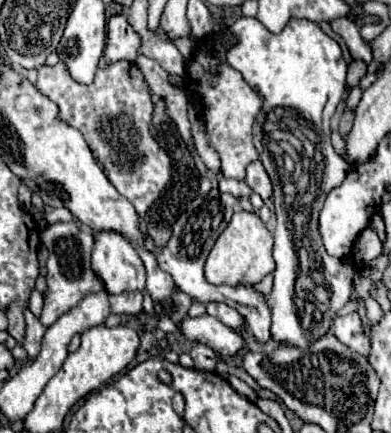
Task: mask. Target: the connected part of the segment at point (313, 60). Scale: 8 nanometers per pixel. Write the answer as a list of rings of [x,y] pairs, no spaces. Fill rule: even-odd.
[[[243,16],[243,18],[237,18],[229,28],[225,28],[223,32],[219,32],[219,34],[217,34],[217,40],[219,40],[221,44],[225,44],[225,42],[227,42],[227,34],[233,34],[233,36],[237,38],[237,44],[233,44],[233,46],[229,46],[229,48],[225,50],[225,62],[227,62],[233,70],[237,70],[253,90],[257,90],[257,92],[263,96],[263,108],[261,108],[261,114],[257,116],[257,118],[259,118],[259,150],[257,150],[257,152],[259,152],[259,158],[261,158],[261,162],[263,162],[263,166],[265,166],[265,170],[267,170],[267,174],[269,174],[269,178],[271,178],[271,184],[273,184],[275,214],[277,214],[275,246],[273,246],[273,260],[275,260],[277,266],[275,266],[275,270],[273,270],[273,290],[271,290],[271,294],[267,296],[267,306],[269,306],[269,310],[271,310],[271,338],[273,338],[277,344],[289,344],[289,346],[297,346],[297,348],[307,348],[311,342],[315,342],[317,338],[321,338],[321,336],[325,336],[325,334],[329,332],[331,322],[333,322],[333,316],[349,302],[351,284],[353,284],[353,268],[351,268],[351,264],[349,264],[349,262],[343,262],[343,260],[339,260],[339,258],[329,256],[329,254],[323,250],[323,242],[321,242],[319,230],[317,230],[319,210],[321,210],[327,194],[329,194],[335,186],[339,186],[339,182],[343,182],[343,178],[347,176],[347,170],[351,168],[351,166],[347,166],[347,162],[343,162],[343,158],[335,152],[330,140],[330,117],[345,95],[347,62],[343,60],[343,54],[341,54],[339,44],[337,44],[333,38],[329,38],[315,22],[305,20],[305,18],[301,18],[301,20],[299,20],[299,18],[291,18],[291,20],[287,22],[287,26],[285,26],[279,34],[273,34],[273,32],[269,32],[257,18],[245,18],[245,16]],[[307,278],[311,278],[313,286],[317,286],[317,290],[321,290],[321,292],[315,292],[315,290],[309,290],[309,288],[307,288],[307,292],[305,292]]]

